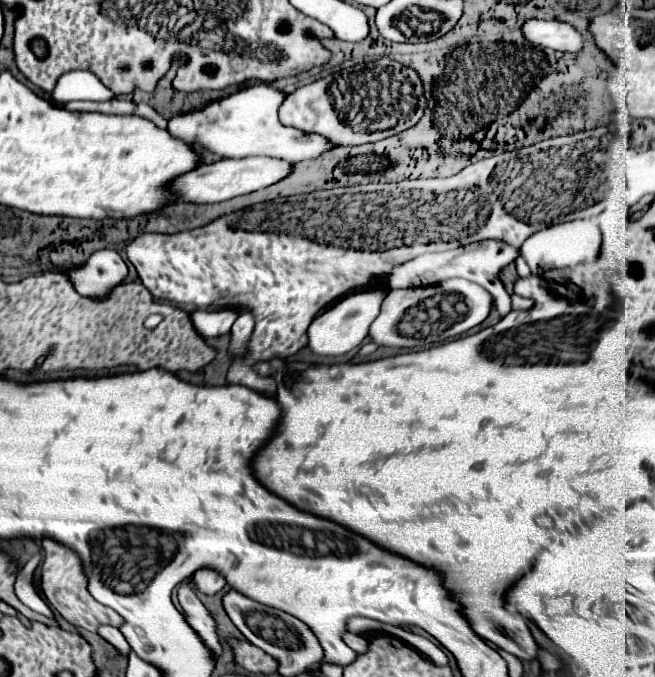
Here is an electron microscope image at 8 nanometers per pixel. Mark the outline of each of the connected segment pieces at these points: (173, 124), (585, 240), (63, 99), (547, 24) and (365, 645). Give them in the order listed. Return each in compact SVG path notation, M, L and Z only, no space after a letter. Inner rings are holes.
M253 85L221 101L213 101L201 111L175 115L167 123L167 131L173 137L189 143L189 147L199 145L219 157L265 155L265 157L275 157L275 159L293 163L293 161L313 159L321 155L323 151L329 151L333 145L327 139L281 125L281 121L277 119L277 109L283 99L285 99L285 93L273 87Z
M591 217L591 219L575 219L575 221L557 223L529 235L525 243L521 245L521 255L525 257L531 271L535 275L541 275L543 271L553 267L569 267L569 265L589 261L599 255L599 249L601 249L601 231L595 217Z
M71 71L65 73L53 91L55 103L69 103L69 101L109 101L115 95L87 71Z
M529 19L521 25L521 33L527 43L541 49L579 51L583 47L581 35L571 25L561 23L561 21Z
M349 631L343 635L343 641L345 641L353 651L357 651L357 653L365 653L365 649L369 649L369 641L367 641L365 637L355 635L355 633L349 633Z

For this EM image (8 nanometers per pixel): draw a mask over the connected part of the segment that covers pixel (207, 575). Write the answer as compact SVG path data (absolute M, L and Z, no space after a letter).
M199 569L193 575L193 583L195 583L197 591L201 591L205 595L215 595L225 587L225 577L221 577L213 569Z

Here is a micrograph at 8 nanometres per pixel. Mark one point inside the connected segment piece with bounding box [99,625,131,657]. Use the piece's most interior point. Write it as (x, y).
(112, 635)

